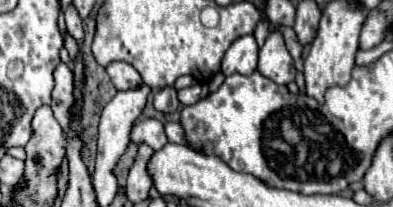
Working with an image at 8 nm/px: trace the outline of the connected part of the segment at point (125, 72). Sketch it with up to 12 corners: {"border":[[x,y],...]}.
{"border":[[125,61],[109,63],[117,91],[143,85],[139,71]]}

